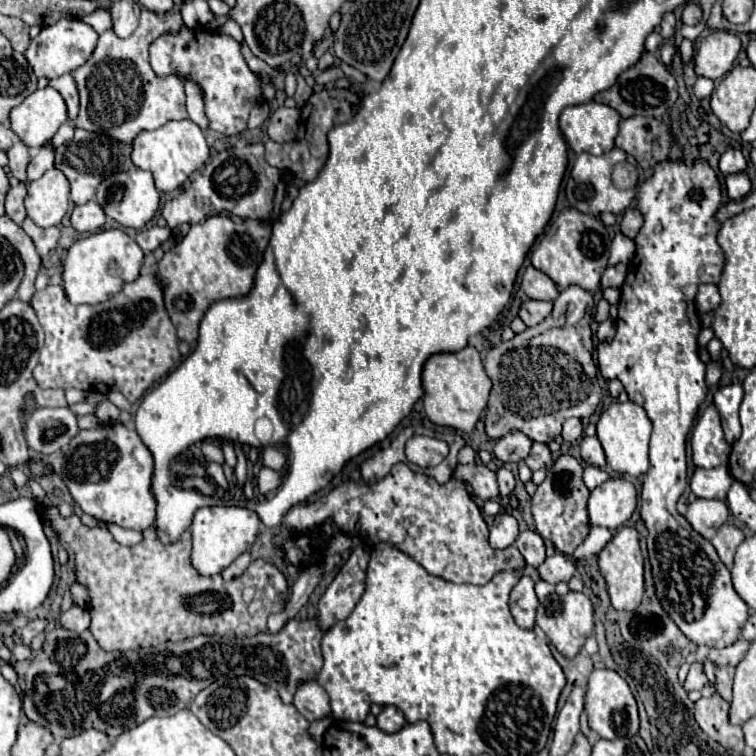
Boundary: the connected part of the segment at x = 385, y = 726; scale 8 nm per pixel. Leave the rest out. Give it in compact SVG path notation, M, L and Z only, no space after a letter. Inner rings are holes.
M383 706L381 714L377 716L377 728L381 728L383 732L401 730L405 724L407 724L407 720L403 718L403 712L395 706Z

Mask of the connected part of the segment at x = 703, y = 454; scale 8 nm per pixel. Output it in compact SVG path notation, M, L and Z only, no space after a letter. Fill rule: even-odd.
M707 406L699 416L691 434L691 448L693 464L699 468L715 468L727 464L731 444L725 442L719 412L715 406Z

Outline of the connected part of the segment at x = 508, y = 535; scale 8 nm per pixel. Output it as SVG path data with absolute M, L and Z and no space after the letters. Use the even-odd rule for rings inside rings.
M497 514L493 520L493 526L491 526L489 544L491 544L491 548L503 550L515 542L517 534L519 534L517 520L511 514Z

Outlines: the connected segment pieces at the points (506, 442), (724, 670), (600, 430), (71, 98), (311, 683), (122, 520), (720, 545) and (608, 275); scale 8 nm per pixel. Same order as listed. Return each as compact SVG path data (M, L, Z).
M509 432L503 438L497 440L493 454L501 460L501 462L519 462L525 460L527 454L531 450L531 440L521 434L521 432Z
M717 666L715 676L717 676L717 688L719 688L721 698L731 702L731 686L733 686L735 668L733 666Z
M613 402L597 420L597 438L605 450L607 464L617 474L641 476L649 468L649 436L651 436L651 420L645 410L633 402Z
M63 74L61 78L51 80L49 86L53 86L63 96L67 110L69 110L69 118L75 118L77 112L79 112L79 92L77 92L75 78L71 74Z
M305 680L297 686L293 706L303 714L309 722L323 718L323 714L331 714L327 692L317 684L317 680Z
M115 422L95 430L81 430L65 450L63 482L81 510L107 524L131 530L147 530L155 522L155 500L151 494L153 458L135 430Z
M723 524L723 526L717 530L717 534L711 538L711 544L715 546L721 562L723 562L727 568L731 568L731 566L733 566L735 550L737 550L737 546L739 546L743 540L745 540L745 534L743 534L737 526L733 526L733 524Z
M617 264L613 268L607 268L605 274L603 274L603 278L601 278L601 286L603 288L607 288L607 286L619 288L623 284L625 274L627 274L627 266L623 266L623 264Z

